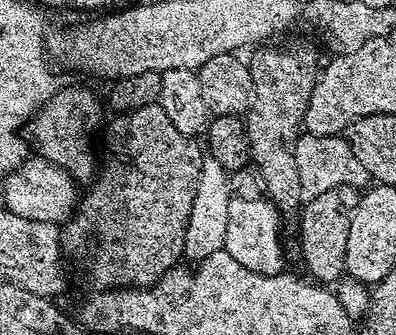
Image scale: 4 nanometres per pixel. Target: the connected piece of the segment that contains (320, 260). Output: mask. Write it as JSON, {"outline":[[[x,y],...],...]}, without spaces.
{"outline":[[[344,185],[331,191],[323,191],[323,195],[308,198],[304,202],[299,213],[301,253],[305,256],[304,272],[314,282],[336,283],[346,276],[347,231],[351,231],[351,215],[357,205],[358,196],[358,190],[353,186]]]}

